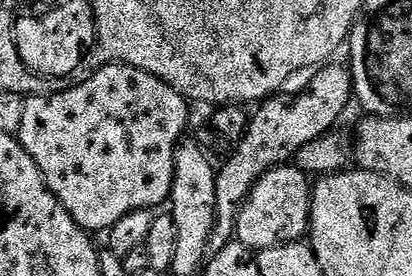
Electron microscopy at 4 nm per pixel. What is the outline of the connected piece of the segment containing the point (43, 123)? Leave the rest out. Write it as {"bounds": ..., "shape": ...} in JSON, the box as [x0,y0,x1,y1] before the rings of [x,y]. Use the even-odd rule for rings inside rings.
{"bounds":[16,63,191,232],"shape":[[[126,63],[99,67],[83,83],[75,82],[64,93],[32,95],[24,105],[24,121],[16,136],[36,161],[48,189],[87,231],[109,232],[128,213],[150,211],[167,202],[174,180],[174,153],[187,134],[191,104],[176,89],[144,69]]]}

